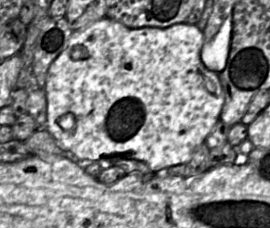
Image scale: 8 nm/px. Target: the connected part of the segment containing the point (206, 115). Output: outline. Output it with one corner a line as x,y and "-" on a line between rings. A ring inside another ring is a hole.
104,17
73,31
67,47
47,73
45,130
63,150
80,160
98,161
103,169
121,158
139,160
152,172
189,162
212,132
224,104
219,73
207,68
201,59
203,44
204,32
186,22
166,28
132,29
-
79,47
87,49
88,57
74,60
72,52

